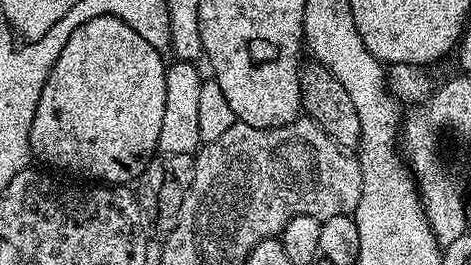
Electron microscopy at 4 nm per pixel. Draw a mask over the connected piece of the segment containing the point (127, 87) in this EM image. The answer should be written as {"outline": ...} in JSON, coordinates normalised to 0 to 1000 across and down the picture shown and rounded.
{"outline":[[[240,60],[180,75],[138,151],[138,181],[130,181],[130,211],[121,211],[96,302],[87,377],[79,377],[79,423],[62,498],[68,585],[125,642],[178,657],[185,668],[178,675],[210,694],[285,691],[338,562],[355,264],[338,204],[344,204],[340,177],[308,151],[265,75]]]}

